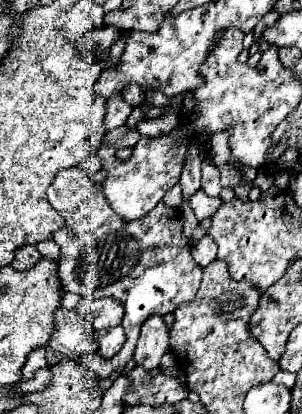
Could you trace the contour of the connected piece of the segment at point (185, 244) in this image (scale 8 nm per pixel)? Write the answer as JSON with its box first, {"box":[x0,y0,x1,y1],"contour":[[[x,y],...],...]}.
{"box":[48,166,202,378],"contour":[[[80,166],[56,174],[54,182],[48,186],[48,202],[66,218],[66,226],[52,236],[60,246],[58,276],[62,288],[80,296],[110,296],[124,306],[122,328],[126,332],[126,342],[122,350],[112,360],[105,360],[99,353],[75,360],[98,378],[108,378],[114,370],[130,362],[140,326],[148,316],[174,312],[180,304],[196,296],[202,268],[190,254],[190,242],[182,232],[180,212],[168,208],[164,202],[156,204],[146,218],[126,222],[114,216],[102,190],[94,186],[88,172]]]}

